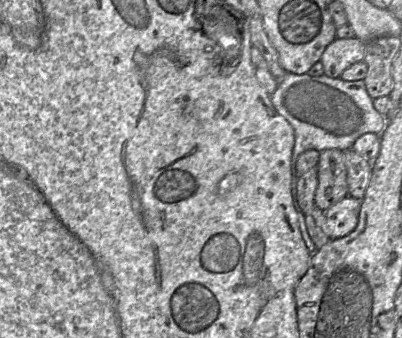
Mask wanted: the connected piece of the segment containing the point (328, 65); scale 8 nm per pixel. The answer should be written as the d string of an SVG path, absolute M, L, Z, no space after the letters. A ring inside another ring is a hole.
M336 37L324 50L320 61L324 75L339 77L352 64L364 60L366 43L356 37Z

